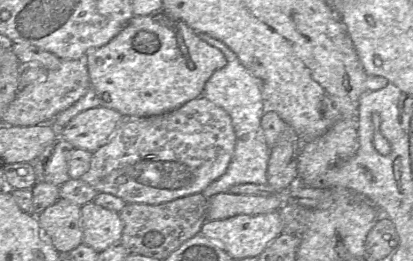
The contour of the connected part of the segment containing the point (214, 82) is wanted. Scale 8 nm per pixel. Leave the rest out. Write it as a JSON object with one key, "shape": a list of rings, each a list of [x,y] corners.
{"shape":[[[205,33],[197,34],[200,39],[220,50],[227,60],[226,65],[215,71],[206,82],[202,96],[230,115],[236,135],[234,153],[227,170],[202,191],[205,198],[209,200],[217,193],[229,192],[229,189],[236,184],[266,184],[271,148],[266,143],[261,127],[261,119],[267,106],[259,80],[241,64],[237,55],[223,42]]]}

